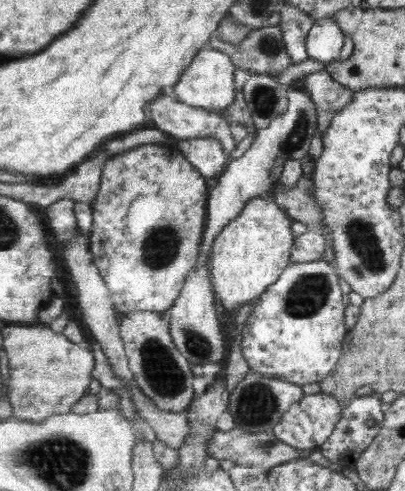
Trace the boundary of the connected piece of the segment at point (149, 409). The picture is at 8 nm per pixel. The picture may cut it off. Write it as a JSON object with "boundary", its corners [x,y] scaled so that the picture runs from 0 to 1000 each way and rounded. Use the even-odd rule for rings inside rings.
{"boundary":[[[333,780],[311,784],[311,790],[321,792],[319,800],[338,839],[378,870],[388,894],[425,914],[447,912],[467,884],[459,847],[390,831]]]}

